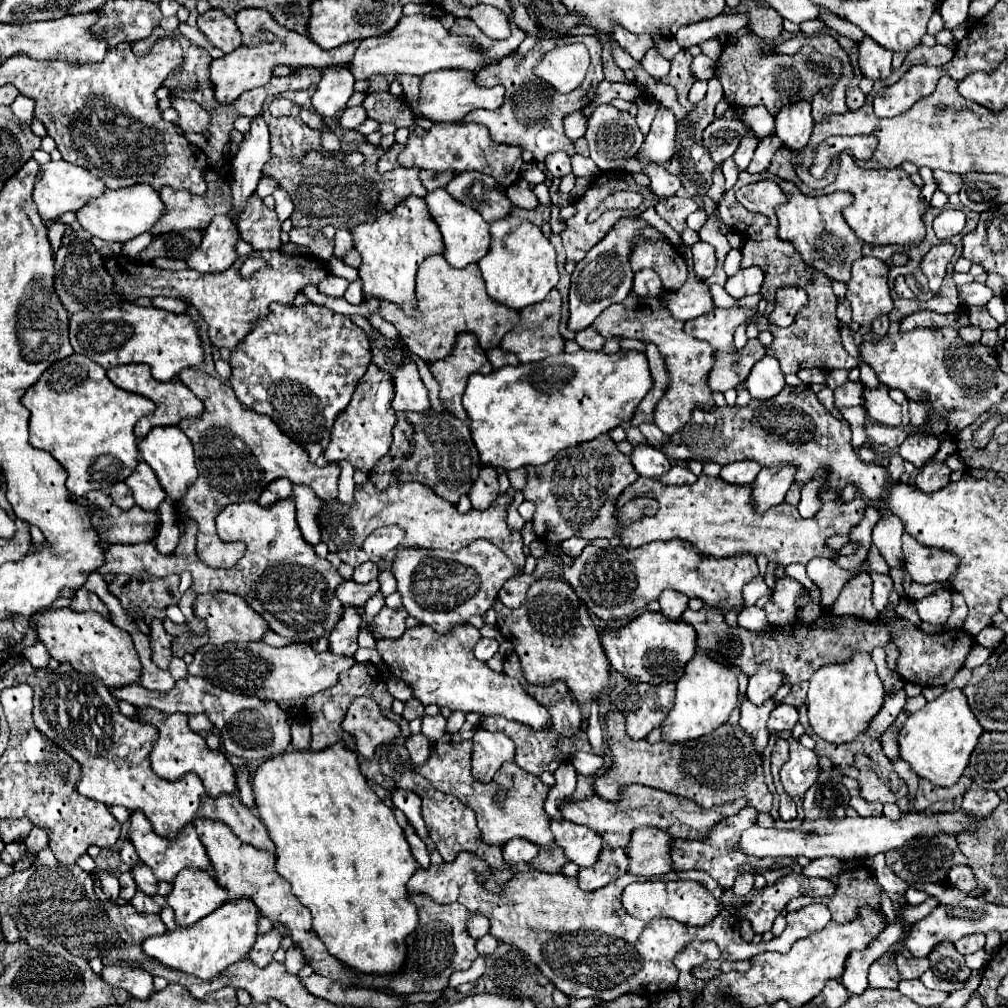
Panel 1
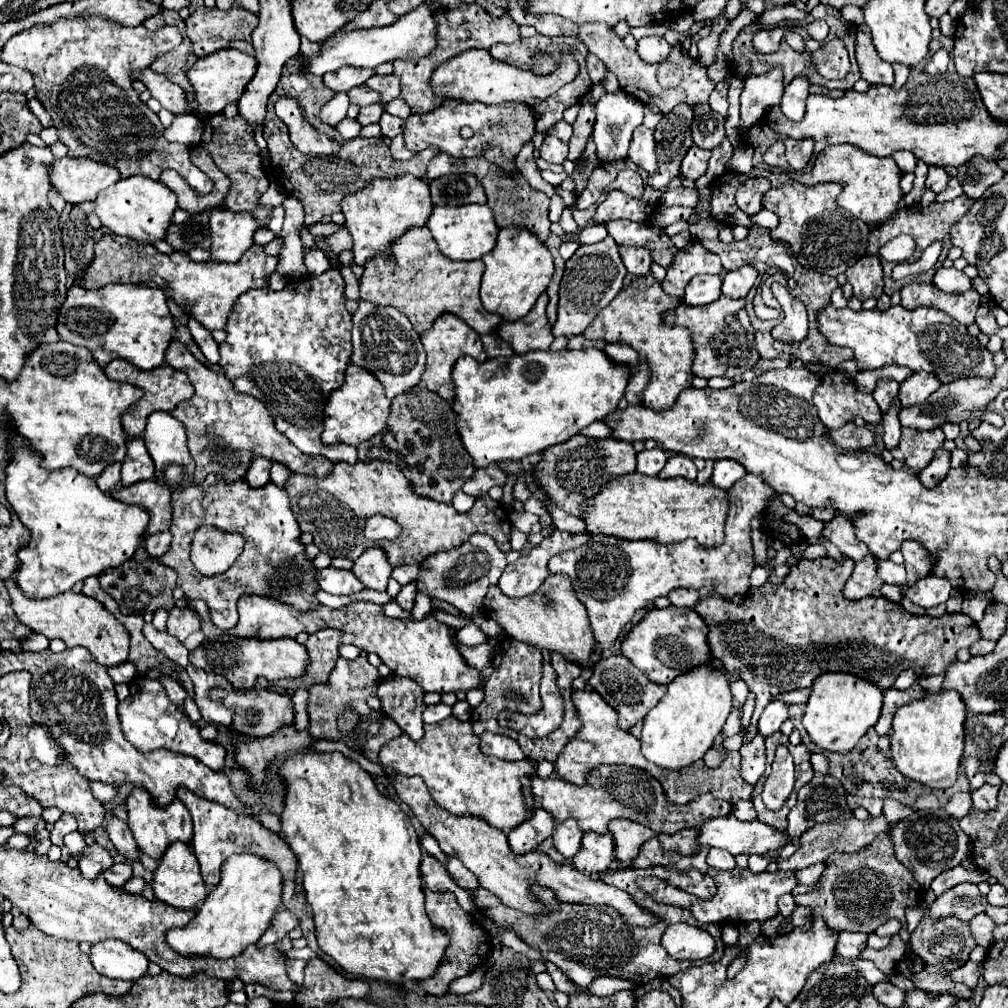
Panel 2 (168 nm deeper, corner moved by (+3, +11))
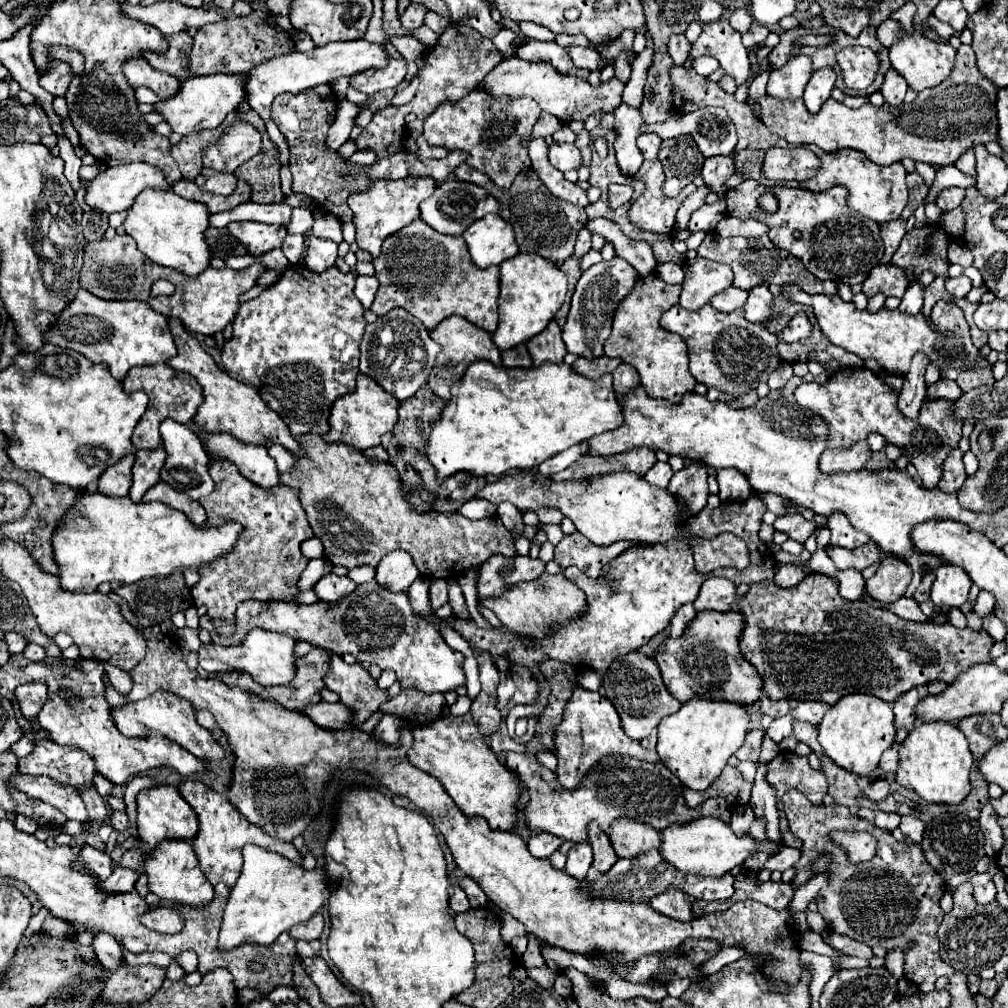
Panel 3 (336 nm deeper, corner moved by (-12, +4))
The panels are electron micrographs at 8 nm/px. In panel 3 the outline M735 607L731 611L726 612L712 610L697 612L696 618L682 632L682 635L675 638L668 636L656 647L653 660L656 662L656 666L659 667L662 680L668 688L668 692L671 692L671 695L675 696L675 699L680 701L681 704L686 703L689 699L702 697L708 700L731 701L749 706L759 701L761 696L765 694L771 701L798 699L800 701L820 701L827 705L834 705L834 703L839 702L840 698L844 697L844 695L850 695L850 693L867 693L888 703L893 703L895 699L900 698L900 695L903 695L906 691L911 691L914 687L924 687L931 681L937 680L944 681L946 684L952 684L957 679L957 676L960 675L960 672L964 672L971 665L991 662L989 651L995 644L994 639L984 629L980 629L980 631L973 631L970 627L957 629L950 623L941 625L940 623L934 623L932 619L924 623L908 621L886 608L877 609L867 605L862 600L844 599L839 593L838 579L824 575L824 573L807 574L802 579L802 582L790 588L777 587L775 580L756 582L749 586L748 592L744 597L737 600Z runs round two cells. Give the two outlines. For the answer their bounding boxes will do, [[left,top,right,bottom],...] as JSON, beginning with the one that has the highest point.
[[736,573,994,705],[653,609,763,706]]

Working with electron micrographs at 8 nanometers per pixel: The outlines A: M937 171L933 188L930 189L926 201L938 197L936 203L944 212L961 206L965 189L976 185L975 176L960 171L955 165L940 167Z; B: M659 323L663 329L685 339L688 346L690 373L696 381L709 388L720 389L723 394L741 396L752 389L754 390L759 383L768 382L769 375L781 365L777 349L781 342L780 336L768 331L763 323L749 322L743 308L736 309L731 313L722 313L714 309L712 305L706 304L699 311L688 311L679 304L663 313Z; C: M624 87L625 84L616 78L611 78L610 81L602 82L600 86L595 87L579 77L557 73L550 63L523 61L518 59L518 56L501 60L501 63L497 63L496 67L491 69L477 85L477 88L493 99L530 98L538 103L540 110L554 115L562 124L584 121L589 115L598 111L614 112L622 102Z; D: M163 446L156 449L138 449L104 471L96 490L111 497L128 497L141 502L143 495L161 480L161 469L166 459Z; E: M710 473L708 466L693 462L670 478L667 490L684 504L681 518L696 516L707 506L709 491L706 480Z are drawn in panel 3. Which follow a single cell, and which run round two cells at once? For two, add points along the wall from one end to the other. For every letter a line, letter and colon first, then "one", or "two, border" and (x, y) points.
A: two, border (965, 188), (959, 186), (945, 187), (938, 196)
B: one
C: one
D: two, border (133, 453), (134, 462), (131, 470), (131, 484), (128, 496)
E: one

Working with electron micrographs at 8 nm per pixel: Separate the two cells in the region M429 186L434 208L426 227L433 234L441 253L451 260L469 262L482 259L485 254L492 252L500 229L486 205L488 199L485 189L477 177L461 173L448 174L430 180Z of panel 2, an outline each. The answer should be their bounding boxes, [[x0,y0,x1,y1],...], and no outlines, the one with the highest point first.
[[429,174,488,207],[427,204,499,262]]

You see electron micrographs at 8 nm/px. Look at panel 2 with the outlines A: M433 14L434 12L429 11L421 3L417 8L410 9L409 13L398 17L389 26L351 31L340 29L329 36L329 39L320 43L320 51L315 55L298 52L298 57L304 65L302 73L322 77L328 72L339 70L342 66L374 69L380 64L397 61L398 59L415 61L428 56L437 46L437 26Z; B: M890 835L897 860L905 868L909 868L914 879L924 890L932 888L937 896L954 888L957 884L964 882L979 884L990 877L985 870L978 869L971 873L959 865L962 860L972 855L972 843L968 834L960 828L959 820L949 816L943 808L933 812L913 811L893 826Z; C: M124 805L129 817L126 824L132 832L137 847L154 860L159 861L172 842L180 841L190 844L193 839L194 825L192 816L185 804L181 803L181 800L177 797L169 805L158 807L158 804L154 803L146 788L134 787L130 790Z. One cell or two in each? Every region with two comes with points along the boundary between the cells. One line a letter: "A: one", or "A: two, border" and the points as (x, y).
A: one
B: two, border (958, 865), (941, 871), (930, 882), (931, 887)
C: one

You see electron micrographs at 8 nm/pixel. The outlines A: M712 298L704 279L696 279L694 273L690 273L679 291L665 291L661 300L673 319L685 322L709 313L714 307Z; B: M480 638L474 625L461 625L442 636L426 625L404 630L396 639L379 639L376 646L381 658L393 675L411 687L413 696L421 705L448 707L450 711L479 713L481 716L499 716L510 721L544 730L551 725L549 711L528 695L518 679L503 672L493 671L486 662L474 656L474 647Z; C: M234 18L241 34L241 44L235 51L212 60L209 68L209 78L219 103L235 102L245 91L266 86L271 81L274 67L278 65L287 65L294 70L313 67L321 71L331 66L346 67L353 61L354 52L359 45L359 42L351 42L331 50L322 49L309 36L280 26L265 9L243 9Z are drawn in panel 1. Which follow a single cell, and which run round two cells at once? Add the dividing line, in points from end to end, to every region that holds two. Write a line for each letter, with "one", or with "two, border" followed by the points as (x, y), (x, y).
A: one
B: one
C: one

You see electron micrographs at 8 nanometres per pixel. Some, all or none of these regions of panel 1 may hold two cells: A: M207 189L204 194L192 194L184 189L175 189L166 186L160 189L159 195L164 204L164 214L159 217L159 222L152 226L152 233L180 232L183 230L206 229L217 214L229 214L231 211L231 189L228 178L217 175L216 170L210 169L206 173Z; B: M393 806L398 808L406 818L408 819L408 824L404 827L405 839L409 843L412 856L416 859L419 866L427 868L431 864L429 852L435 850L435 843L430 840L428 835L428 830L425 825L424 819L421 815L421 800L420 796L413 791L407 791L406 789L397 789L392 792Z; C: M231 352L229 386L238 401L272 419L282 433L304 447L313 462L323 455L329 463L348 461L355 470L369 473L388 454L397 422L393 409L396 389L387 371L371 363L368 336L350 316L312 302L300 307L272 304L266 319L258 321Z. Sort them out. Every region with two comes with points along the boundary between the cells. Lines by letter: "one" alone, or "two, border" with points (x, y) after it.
A: one
B: two, border (408, 822), (425, 844), (428, 852)
C: two, border (370, 361), (357, 381), (349, 403), (337, 415), (323, 454)

